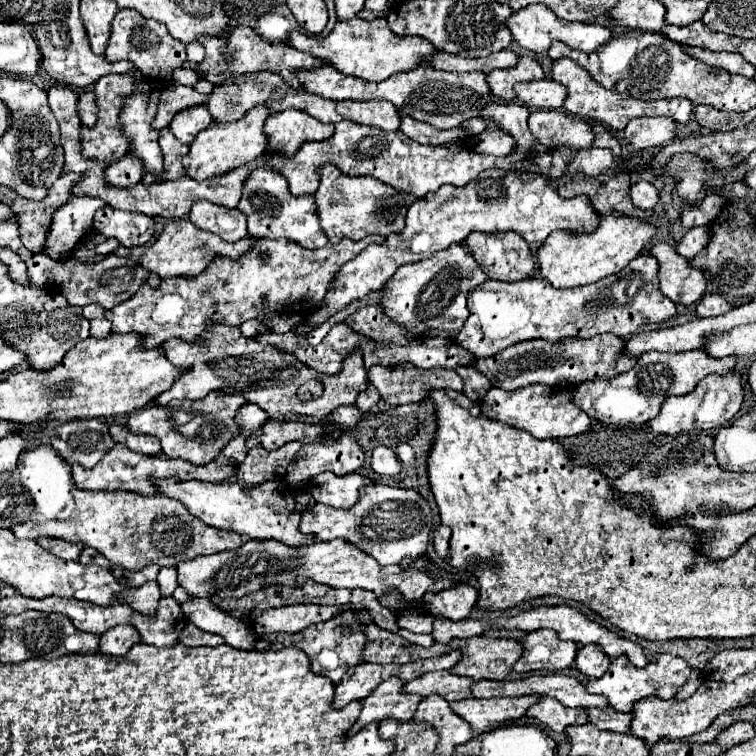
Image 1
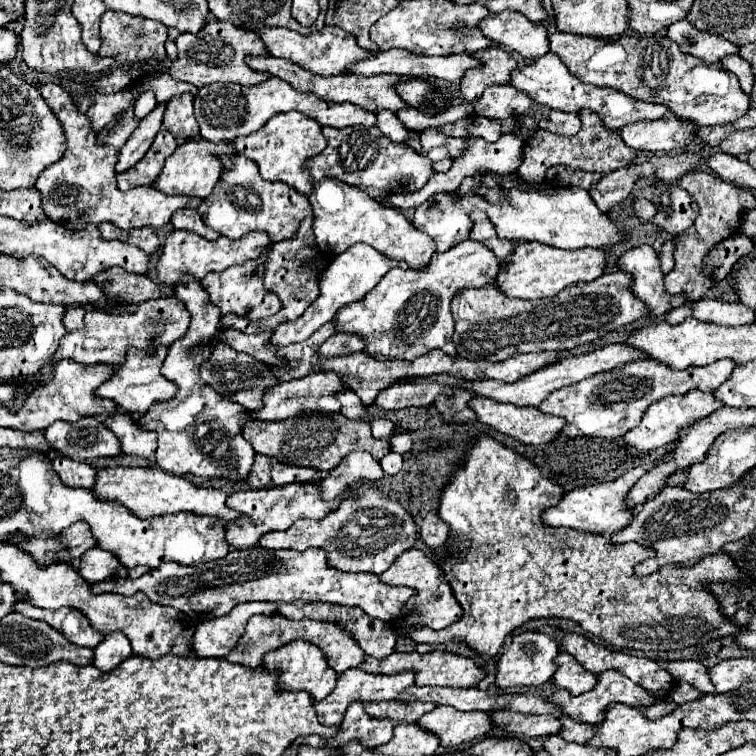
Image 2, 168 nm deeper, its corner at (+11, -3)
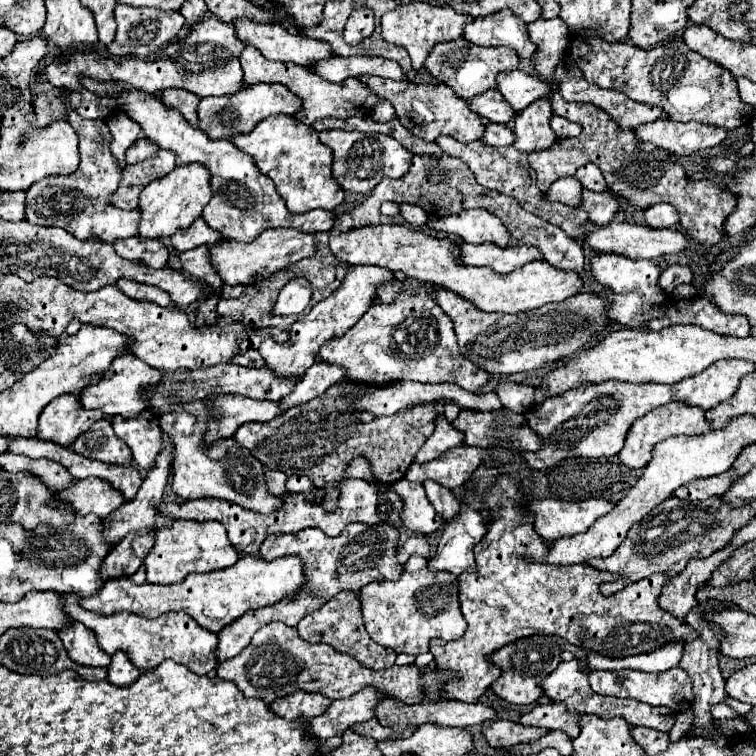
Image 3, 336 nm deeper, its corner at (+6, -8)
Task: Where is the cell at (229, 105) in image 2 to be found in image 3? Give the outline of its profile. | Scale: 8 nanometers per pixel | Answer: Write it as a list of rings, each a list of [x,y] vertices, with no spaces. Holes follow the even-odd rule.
[[[255,84],[243,88],[243,92],[231,94],[231,96],[207,96],[199,102],[197,114],[199,114],[199,128],[211,138],[211,140],[223,140],[237,134],[249,134],[261,120],[277,114],[297,114],[301,110],[303,102],[299,96],[289,92],[283,84]]]

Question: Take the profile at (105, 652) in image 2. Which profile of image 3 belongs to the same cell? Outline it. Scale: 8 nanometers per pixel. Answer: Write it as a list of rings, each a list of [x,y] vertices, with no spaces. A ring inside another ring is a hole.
[[[115,652],[111,656],[111,664],[107,668],[107,680],[115,686],[127,686],[131,684],[131,680],[137,680],[137,676],[141,674],[141,670],[137,666],[133,666],[133,662],[129,660],[129,656],[125,652]]]

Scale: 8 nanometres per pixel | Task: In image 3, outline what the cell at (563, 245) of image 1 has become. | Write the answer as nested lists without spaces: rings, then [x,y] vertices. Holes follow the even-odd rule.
[[[379,224],[379,226],[357,226],[329,238],[329,248],[335,258],[349,264],[375,264],[389,270],[401,272],[409,278],[417,278],[441,288],[453,290],[477,308],[485,312],[527,312],[541,308],[549,302],[561,302],[583,290],[583,278],[573,270],[561,270],[547,260],[533,260],[513,270],[511,274],[497,274],[491,268],[459,266],[459,248],[453,248],[447,238],[433,238],[407,224]]]

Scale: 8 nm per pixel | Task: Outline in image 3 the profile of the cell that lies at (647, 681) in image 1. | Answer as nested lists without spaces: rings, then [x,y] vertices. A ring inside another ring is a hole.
[[[551,702],[551,704],[545,704],[545,706],[535,706],[531,712],[523,714],[519,722],[527,724],[527,726],[563,730],[571,738],[575,738],[581,732],[579,720],[581,720],[581,714],[569,712],[563,702]]]

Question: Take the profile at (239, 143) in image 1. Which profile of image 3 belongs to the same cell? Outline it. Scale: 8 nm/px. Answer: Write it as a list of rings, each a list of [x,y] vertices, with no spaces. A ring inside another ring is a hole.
[[[187,164],[171,170],[161,180],[149,182],[141,196],[139,196],[139,208],[143,212],[141,226],[139,226],[139,238],[161,238],[171,236],[179,228],[187,228],[197,216],[201,216],[203,206],[211,200],[211,172],[203,164]]]

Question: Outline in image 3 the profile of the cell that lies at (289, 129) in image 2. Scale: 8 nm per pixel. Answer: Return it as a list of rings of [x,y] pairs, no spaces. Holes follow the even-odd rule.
[[[271,116],[257,124],[253,132],[237,134],[233,144],[253,156],[259,170],[275,182],[279,196],[291,212],[307,212],[313,208],[335,210],[343,202],[345,192],[331,178],[331,148],[319,142],[319,132],[313,126],[299,122],[295,116]]]

